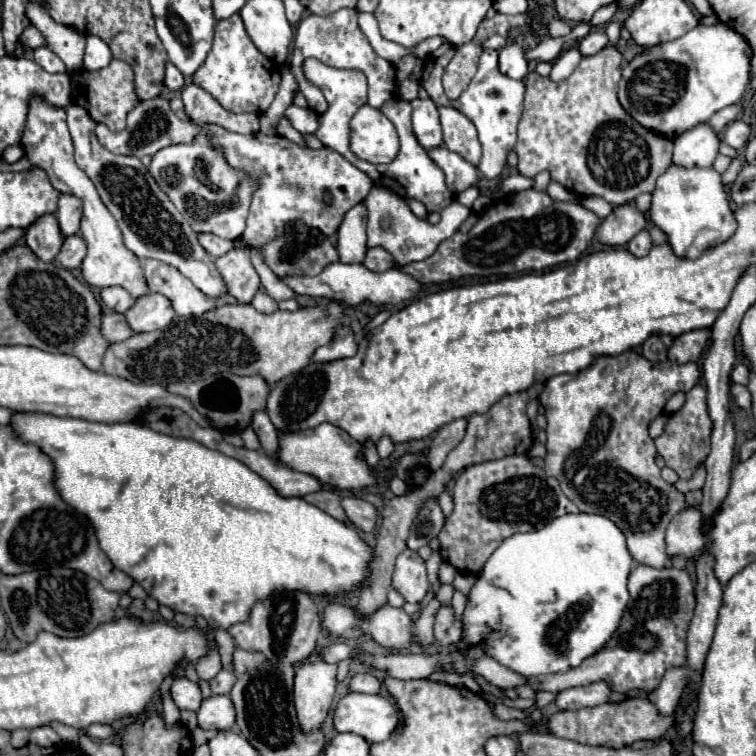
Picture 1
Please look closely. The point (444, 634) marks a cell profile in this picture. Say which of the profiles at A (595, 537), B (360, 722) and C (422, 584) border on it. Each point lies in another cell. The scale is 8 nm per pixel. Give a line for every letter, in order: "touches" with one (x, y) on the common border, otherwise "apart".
A: touches (460, 633)
B: apart
C: apart

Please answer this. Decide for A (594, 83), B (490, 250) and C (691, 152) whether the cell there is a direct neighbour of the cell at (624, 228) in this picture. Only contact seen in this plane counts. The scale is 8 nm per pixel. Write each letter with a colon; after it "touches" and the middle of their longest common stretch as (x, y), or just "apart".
A: touches (623, 204)
B: touches (597, 229)
C: apart

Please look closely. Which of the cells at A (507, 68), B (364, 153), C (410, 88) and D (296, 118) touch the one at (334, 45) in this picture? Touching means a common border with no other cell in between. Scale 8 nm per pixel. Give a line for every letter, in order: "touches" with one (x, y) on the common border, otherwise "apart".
A: apart
B: touches (373, 106)
C: touches (396, 88)
D: touches (312, 110)

